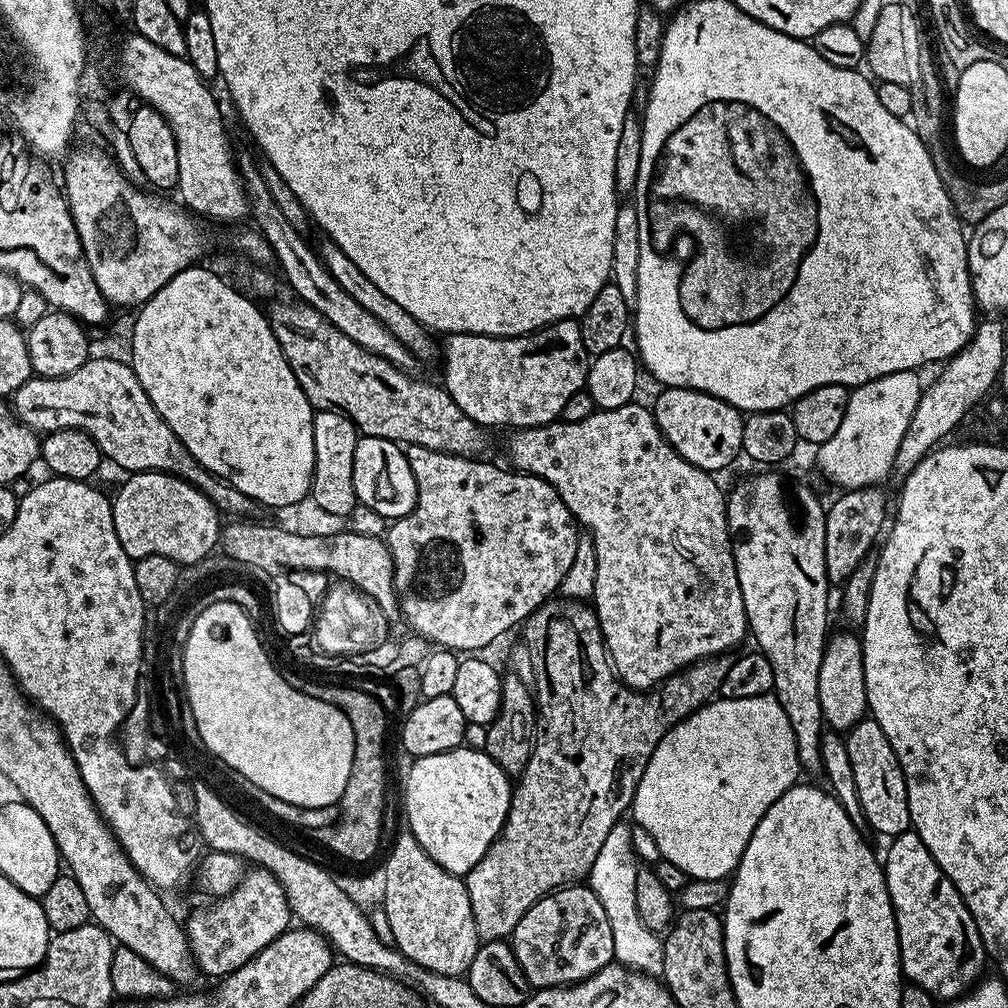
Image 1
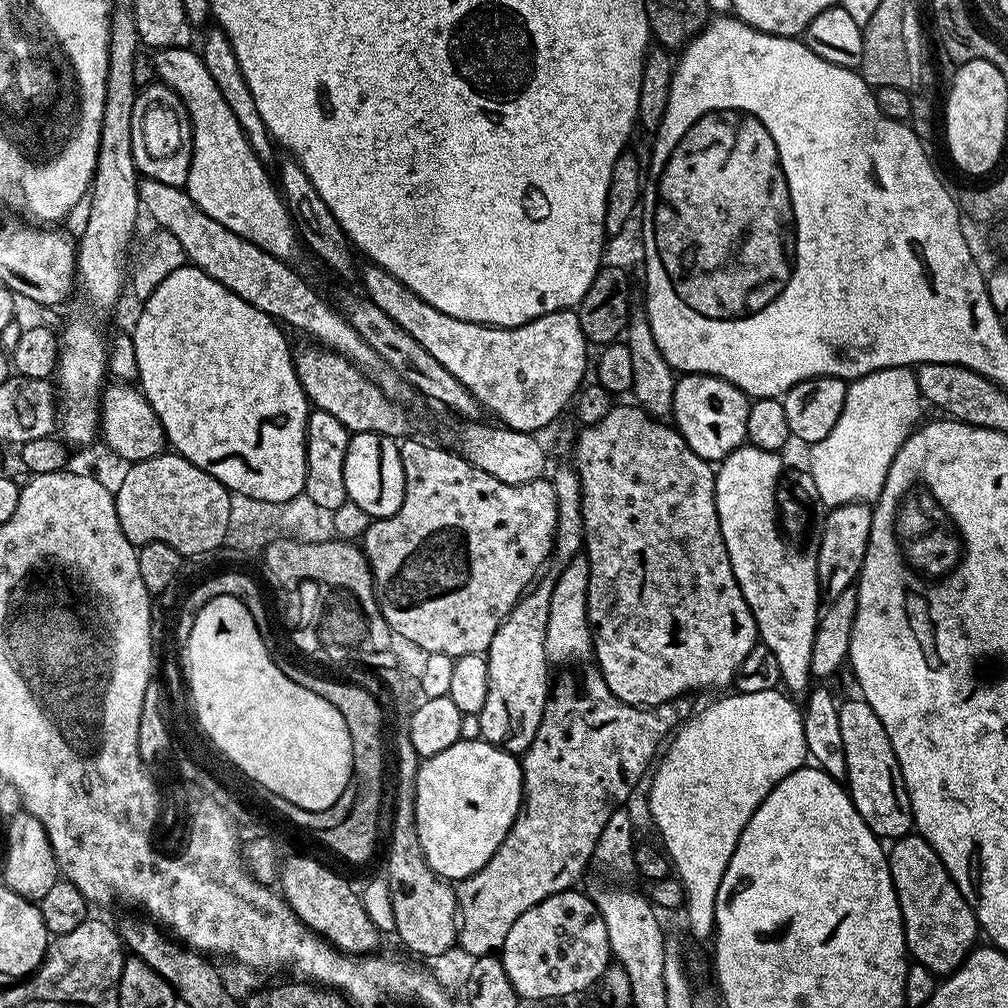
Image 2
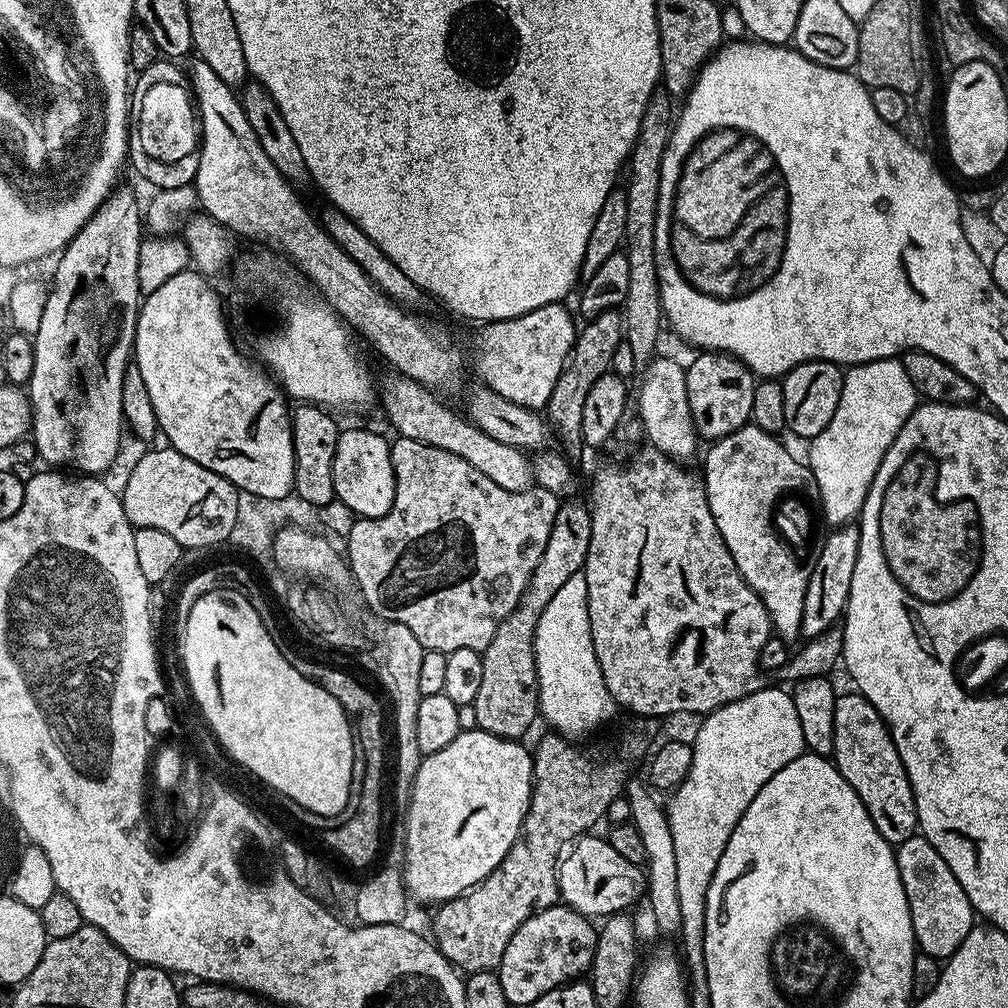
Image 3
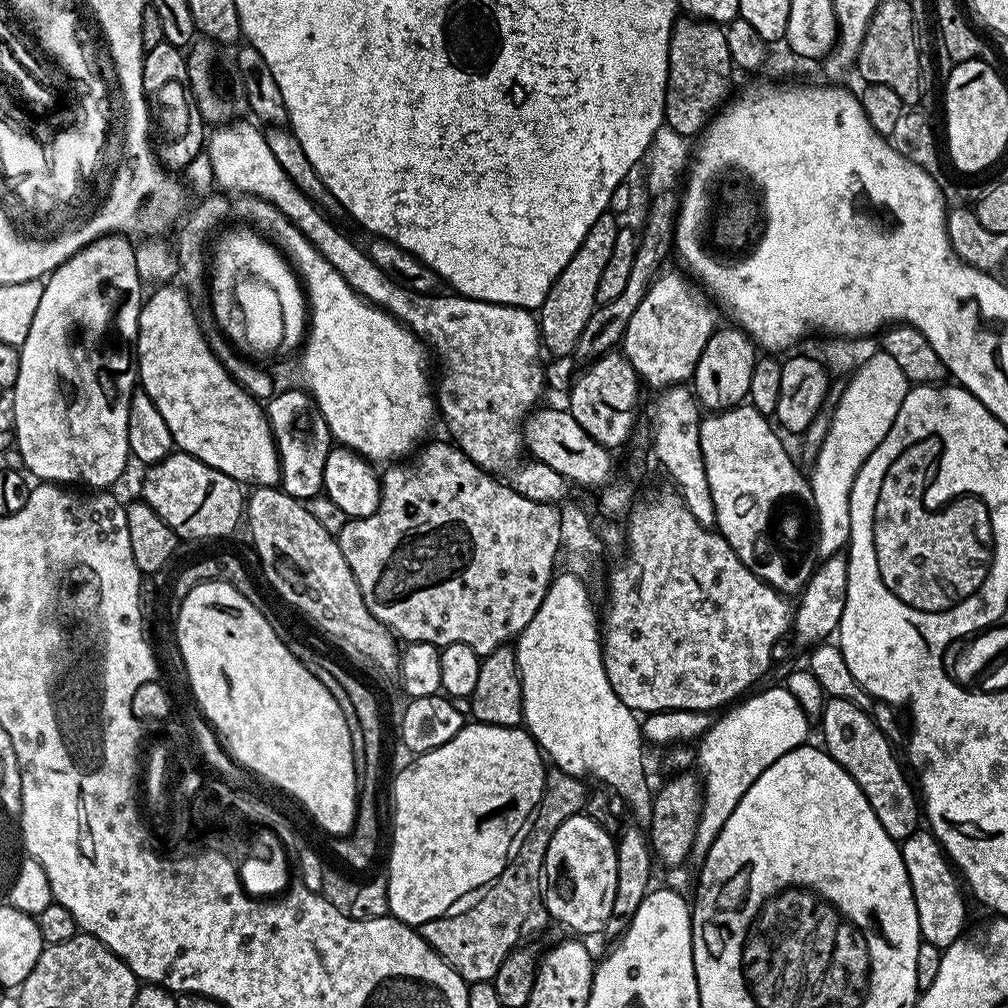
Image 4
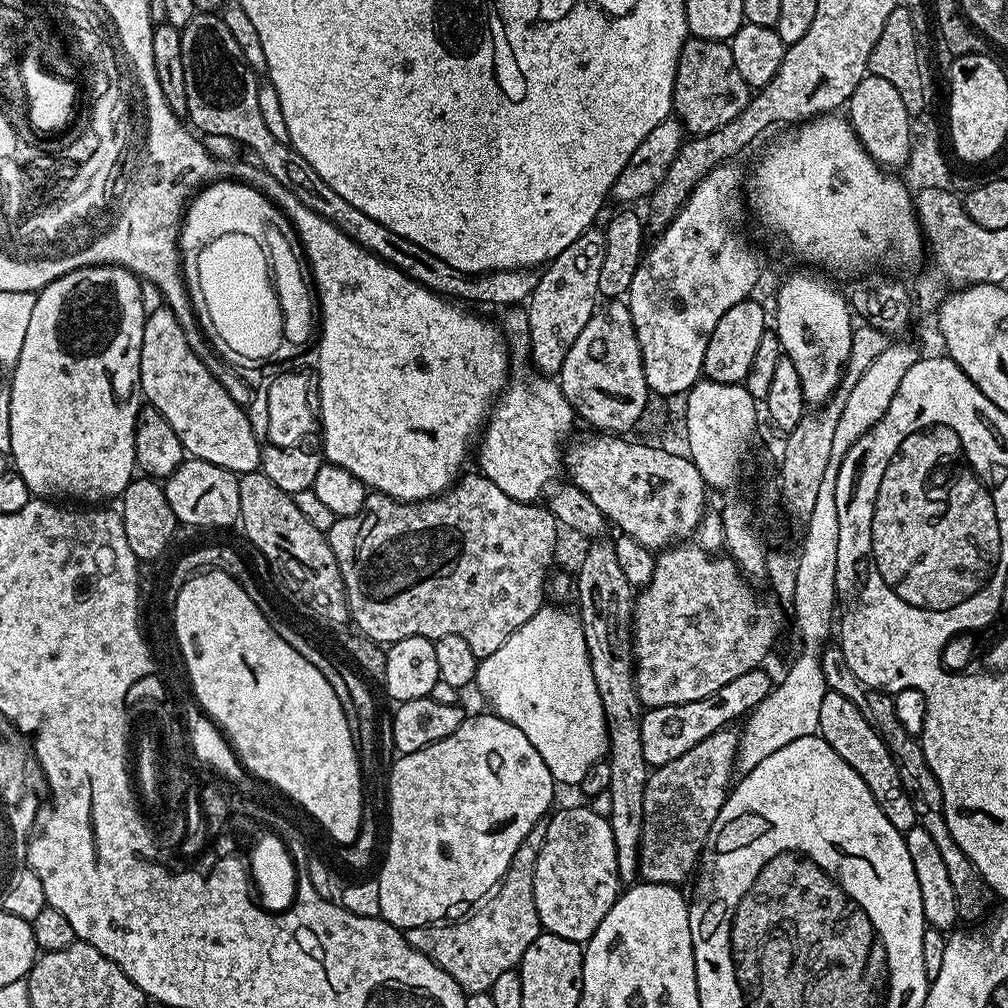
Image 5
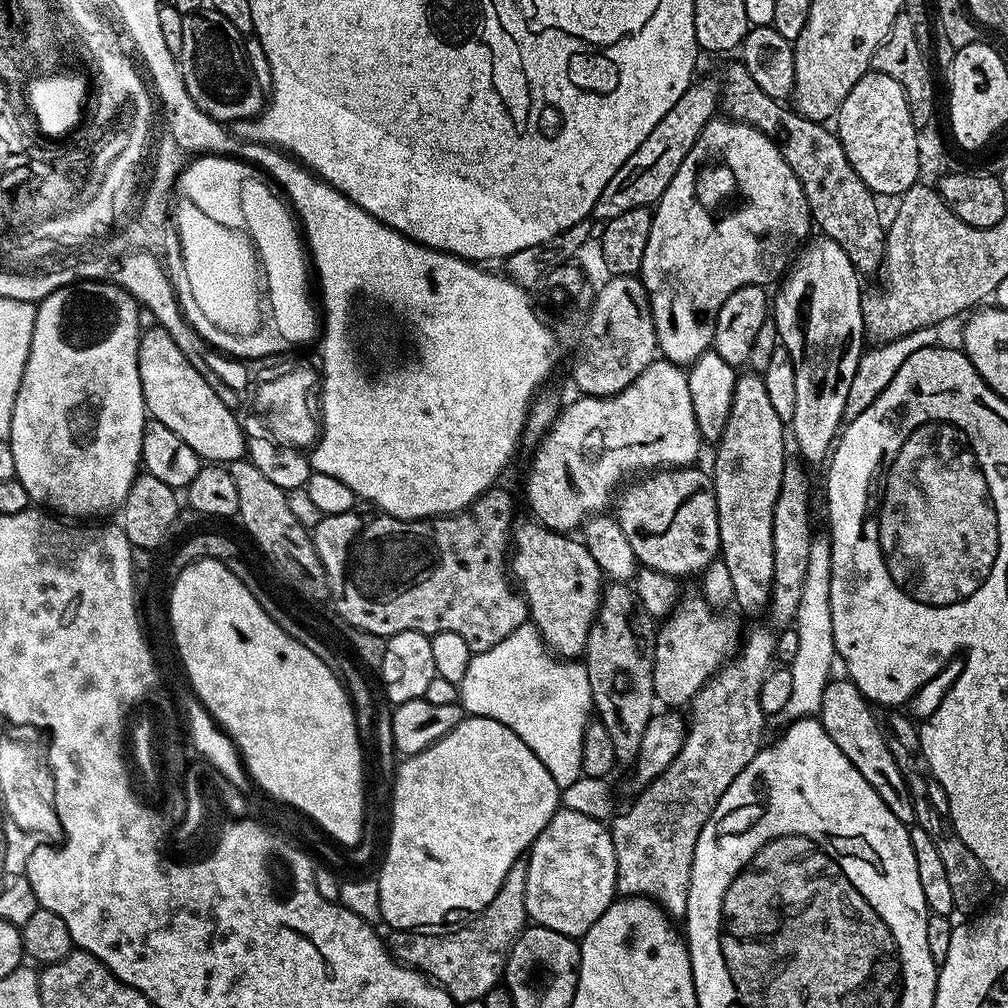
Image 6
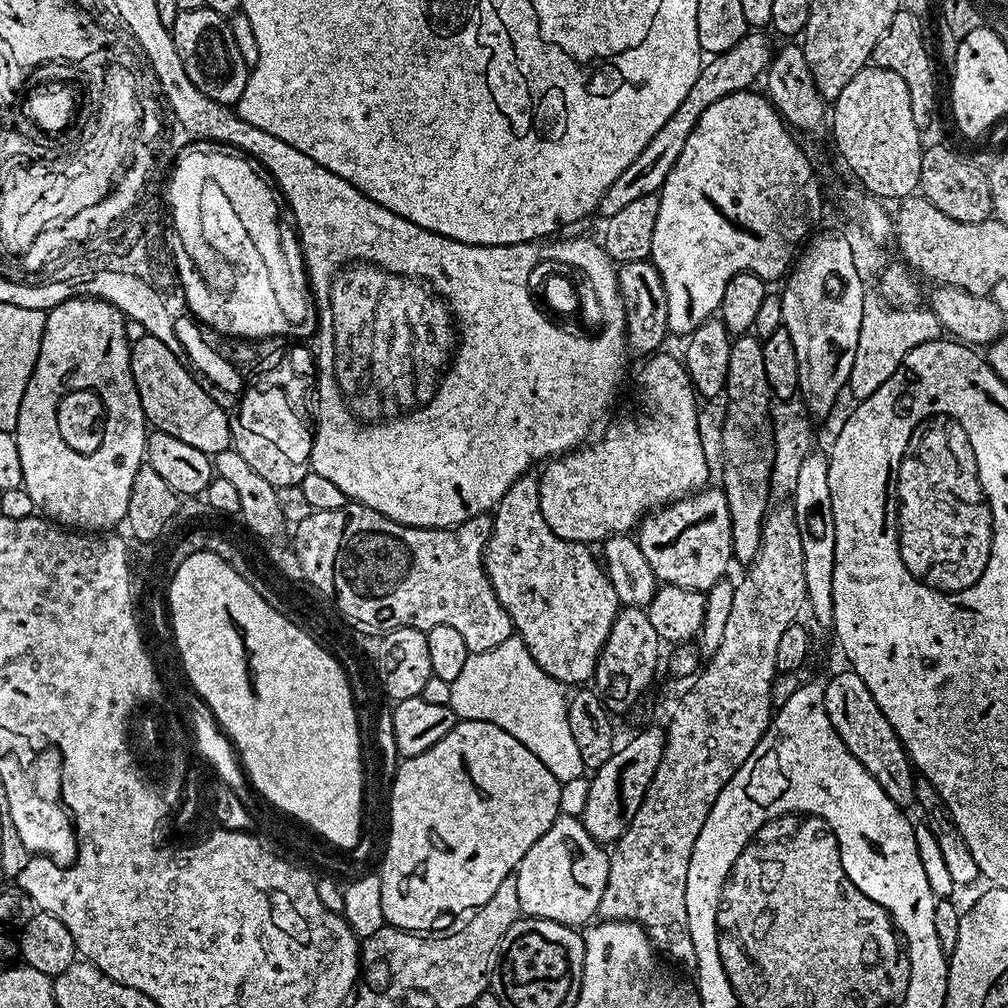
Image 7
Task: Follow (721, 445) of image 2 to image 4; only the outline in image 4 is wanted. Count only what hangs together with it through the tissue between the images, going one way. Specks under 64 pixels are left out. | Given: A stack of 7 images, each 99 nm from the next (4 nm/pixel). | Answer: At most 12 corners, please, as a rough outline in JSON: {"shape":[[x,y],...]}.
{"shape":[[739,326],[713,332],[690,379],[712,412],[748,400],[757,345]]}

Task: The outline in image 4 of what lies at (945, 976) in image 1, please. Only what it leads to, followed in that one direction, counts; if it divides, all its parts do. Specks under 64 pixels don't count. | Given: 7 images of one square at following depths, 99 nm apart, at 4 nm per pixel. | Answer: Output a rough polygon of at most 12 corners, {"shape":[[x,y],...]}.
{"shape":[[928,830],[900,844],[922,940],[966,931],[965,893]]}

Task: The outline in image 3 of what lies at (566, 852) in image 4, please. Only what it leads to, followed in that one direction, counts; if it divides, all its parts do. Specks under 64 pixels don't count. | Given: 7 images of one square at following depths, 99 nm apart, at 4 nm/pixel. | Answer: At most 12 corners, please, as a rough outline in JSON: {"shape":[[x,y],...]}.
{"shape":[[585,834],[557,869],[561,901],[589,918],[627,911],[647,873]]}

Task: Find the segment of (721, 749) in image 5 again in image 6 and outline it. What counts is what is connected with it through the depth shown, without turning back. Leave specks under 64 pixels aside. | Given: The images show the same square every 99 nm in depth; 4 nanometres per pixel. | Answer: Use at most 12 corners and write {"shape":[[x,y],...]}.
{"shape":[[747,629],[682,750],[611,821],[616,891],[687,917],[698,838],[762,747],[777,633]]}

